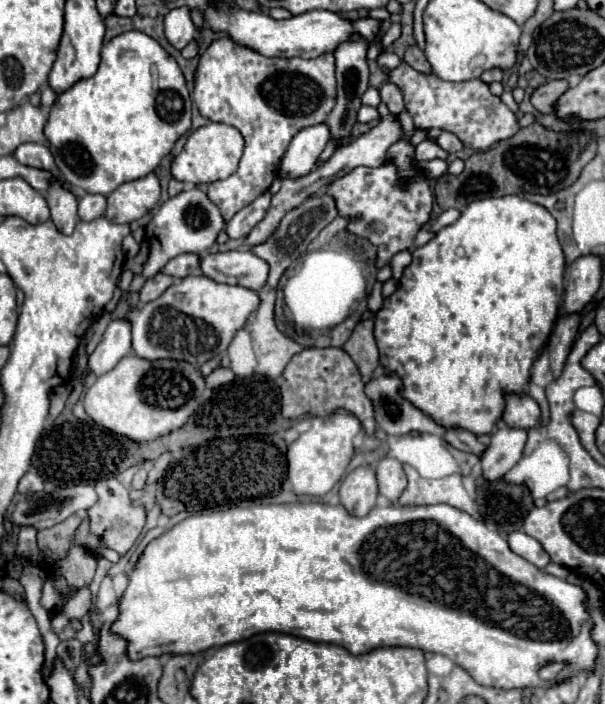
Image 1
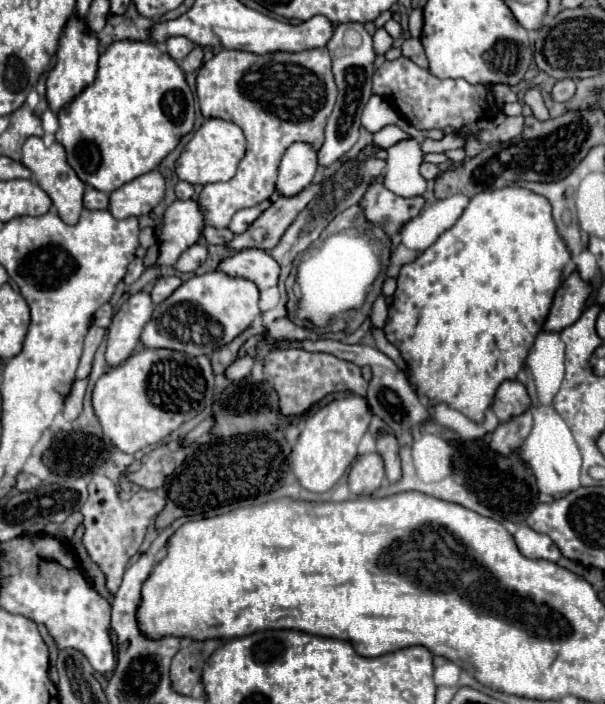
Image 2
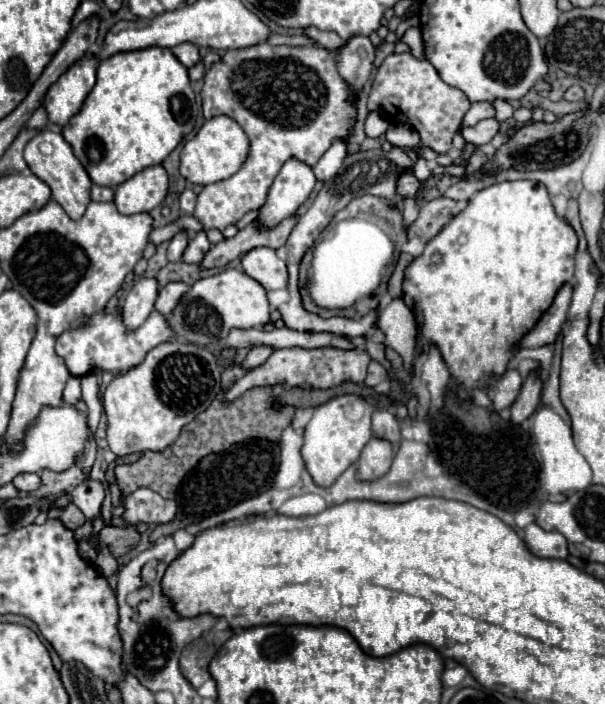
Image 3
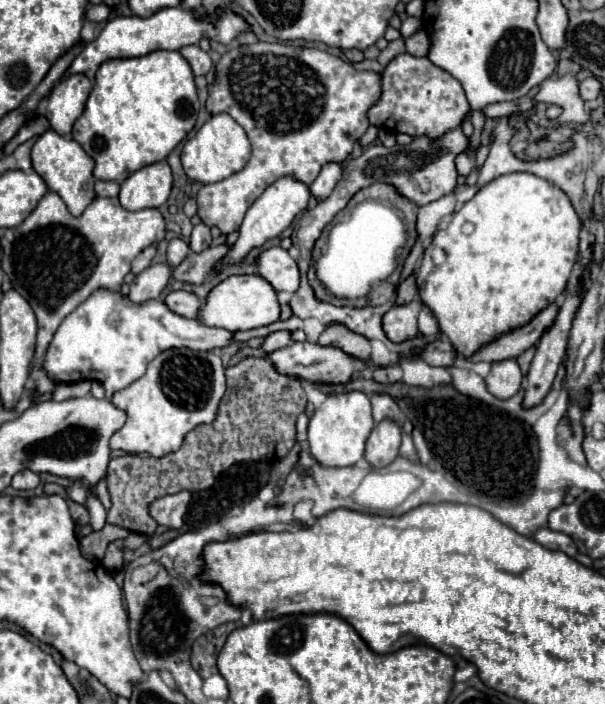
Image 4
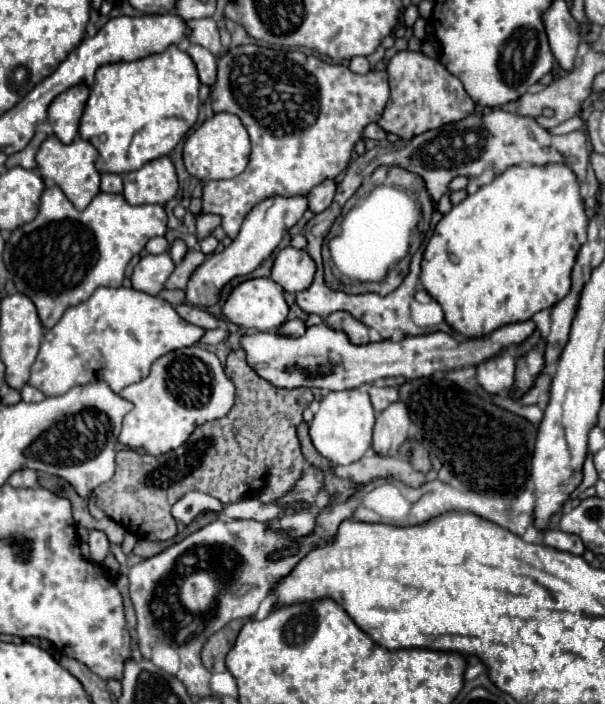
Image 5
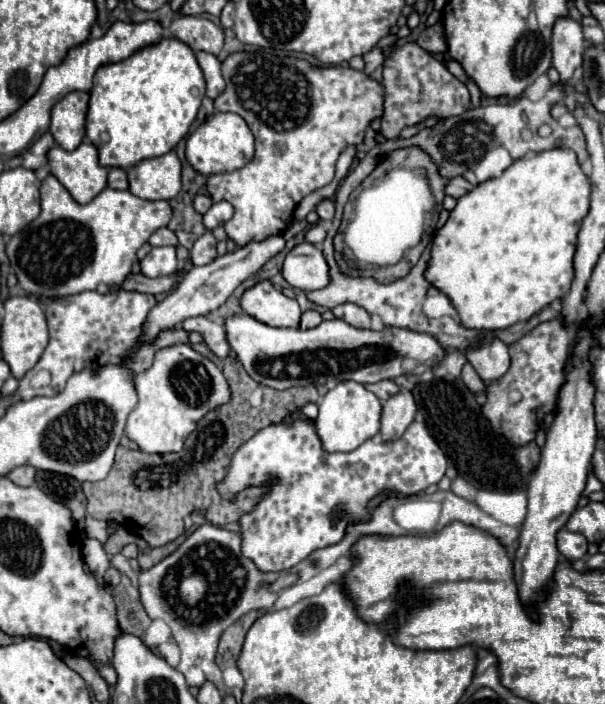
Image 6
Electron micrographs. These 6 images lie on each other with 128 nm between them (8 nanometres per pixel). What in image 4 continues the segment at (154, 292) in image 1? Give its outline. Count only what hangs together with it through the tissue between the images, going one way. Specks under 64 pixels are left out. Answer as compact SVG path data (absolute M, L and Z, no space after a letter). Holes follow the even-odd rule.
M174 290L174 292L170 292L164 298L164 304L172 312L176 312L180 316L186 316L186 318L194 318L198 314L198 308L202 306L202 302L192 292L186 292L186 290Z

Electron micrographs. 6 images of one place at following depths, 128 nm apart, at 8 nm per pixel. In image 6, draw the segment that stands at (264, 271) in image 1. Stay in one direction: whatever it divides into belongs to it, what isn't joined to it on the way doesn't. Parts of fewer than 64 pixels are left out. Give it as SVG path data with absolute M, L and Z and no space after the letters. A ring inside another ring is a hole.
M304 242L286 254L282 276L292 288L318 290L328 284L328 264L318 248Z

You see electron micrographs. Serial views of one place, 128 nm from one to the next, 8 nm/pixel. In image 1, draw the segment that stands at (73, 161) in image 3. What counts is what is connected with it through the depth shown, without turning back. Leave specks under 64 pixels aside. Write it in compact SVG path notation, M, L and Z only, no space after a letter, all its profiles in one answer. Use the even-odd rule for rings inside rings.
M20 144L20 148L16 148L16 152L12 154L18 162L26 164L26 166L36 166L36 168L46 168L52 170L54 174L58 174L56 166L54 166L54 158L50 154L50 150L44 144ZM56 182L46 192L46 200L48 200L50 214L52 214L52 222L56 224L58 232L72 234L74 226L78 222L78 214L76 214L78 200L74 198L74 194L70 194L68 190L64 190L60 186L60 182Z

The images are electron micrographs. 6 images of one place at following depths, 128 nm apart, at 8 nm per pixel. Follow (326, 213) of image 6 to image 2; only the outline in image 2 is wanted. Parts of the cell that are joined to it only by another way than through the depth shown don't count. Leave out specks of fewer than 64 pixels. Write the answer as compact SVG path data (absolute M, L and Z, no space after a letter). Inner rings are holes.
M340 24L332 40L326 44L326 48L330 50L330 56L332 56L332 70L334 70L334 80L338 86L338 100L326 124L324 144L318 150L318 162L322 166L328 166L340 160L358 140L360 116L368 98L372 96L372 74L374 74L374 58L376 58L372 50L372 36L364 30L362 24Z

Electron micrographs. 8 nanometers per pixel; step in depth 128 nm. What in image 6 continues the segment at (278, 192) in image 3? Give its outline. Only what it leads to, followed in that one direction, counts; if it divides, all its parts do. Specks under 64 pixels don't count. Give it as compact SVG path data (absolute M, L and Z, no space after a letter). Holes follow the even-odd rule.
M274 234L274 236L268 236L266 240L252 240L248 242L246 246L240 246L240 248L234 248L234 252L226 252L224 256L218 256L216 260L212 260L210 264L206 266L192 266L184 278L182 278L182 284L178 284L178 290L174 288L164 300L160 300L154 310L148 314L148 322L146 322L146 328L144 328L144 334L148 340L152 340L160 330L164 328L174 328L174 326L180 326L184 318L190 318L190 316L200 316L200 314L210 314L212 310L220 308L228 296L234 292L234 288L244 282L246 278L250 278L254 272L258 272L272 256L276 256L282 248L284 248L286 240L280 236L280 234Z

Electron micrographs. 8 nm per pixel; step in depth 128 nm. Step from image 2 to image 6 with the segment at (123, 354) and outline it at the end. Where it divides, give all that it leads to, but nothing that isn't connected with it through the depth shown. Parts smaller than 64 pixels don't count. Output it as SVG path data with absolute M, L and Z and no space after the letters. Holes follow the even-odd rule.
M160 246L152 248L146 258L140 262L140 274L148 278L158 278L158 276L168 276L178 270L176 262L176 248L174 246Z

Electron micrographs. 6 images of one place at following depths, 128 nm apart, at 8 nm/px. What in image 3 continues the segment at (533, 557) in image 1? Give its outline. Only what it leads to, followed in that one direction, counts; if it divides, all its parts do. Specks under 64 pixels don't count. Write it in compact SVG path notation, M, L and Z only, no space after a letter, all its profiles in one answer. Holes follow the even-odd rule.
M528 524L524 528L524 542L528 550L538 558L560 558L568 556L566 538L560 532L546 532L538 524Z

